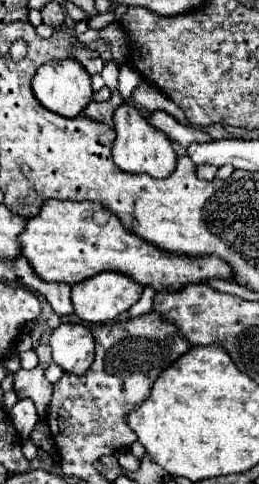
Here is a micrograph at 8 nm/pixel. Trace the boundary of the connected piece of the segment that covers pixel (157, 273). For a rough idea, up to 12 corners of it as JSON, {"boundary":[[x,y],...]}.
{"boundary":[[45,199],[19,235],[49,283],[121,271],[155,291],[231,279],[179,257],[99,203]]}

